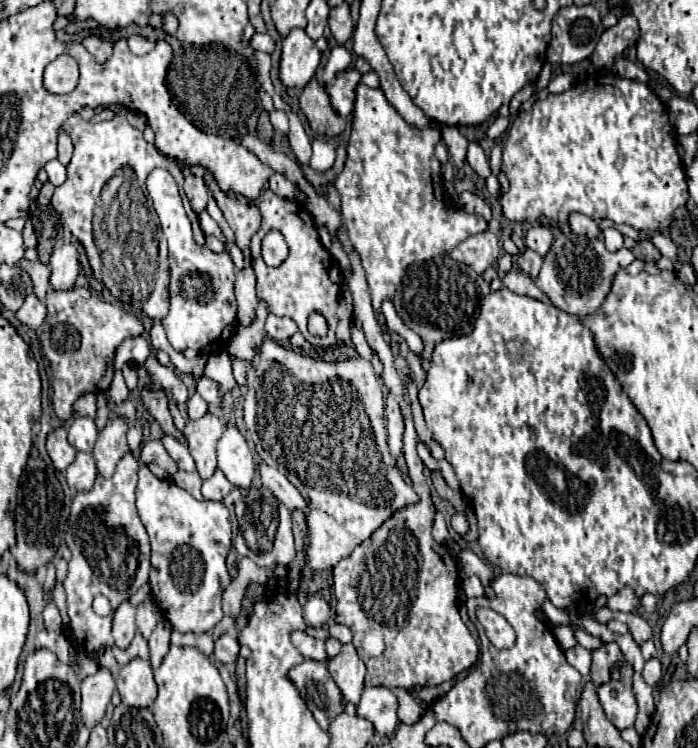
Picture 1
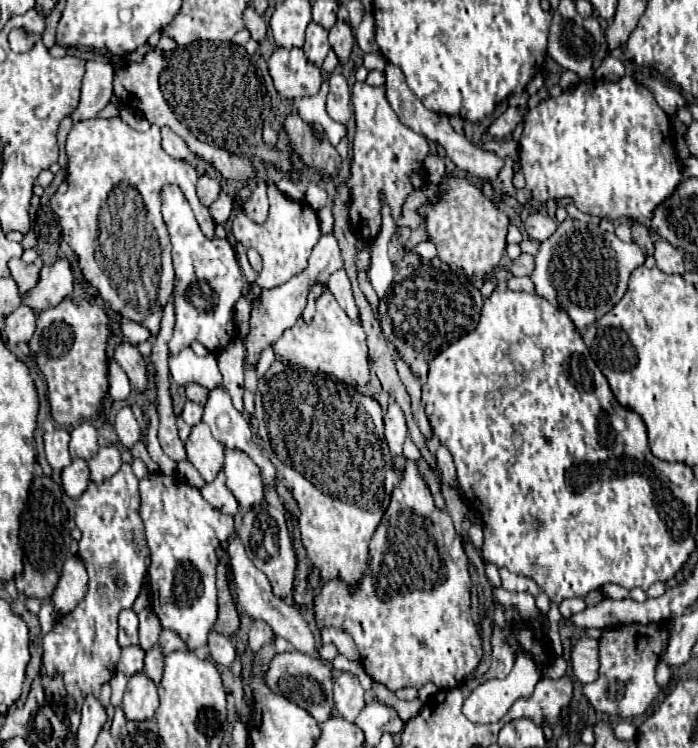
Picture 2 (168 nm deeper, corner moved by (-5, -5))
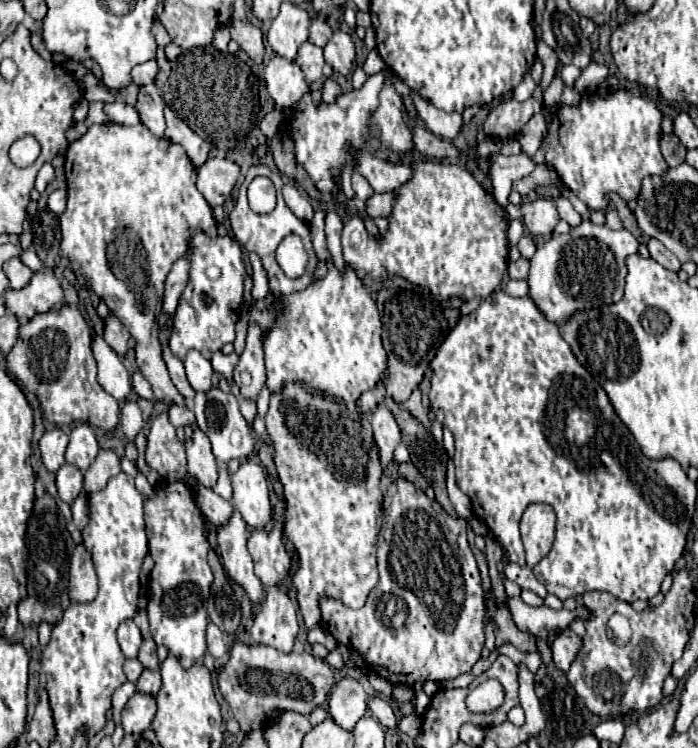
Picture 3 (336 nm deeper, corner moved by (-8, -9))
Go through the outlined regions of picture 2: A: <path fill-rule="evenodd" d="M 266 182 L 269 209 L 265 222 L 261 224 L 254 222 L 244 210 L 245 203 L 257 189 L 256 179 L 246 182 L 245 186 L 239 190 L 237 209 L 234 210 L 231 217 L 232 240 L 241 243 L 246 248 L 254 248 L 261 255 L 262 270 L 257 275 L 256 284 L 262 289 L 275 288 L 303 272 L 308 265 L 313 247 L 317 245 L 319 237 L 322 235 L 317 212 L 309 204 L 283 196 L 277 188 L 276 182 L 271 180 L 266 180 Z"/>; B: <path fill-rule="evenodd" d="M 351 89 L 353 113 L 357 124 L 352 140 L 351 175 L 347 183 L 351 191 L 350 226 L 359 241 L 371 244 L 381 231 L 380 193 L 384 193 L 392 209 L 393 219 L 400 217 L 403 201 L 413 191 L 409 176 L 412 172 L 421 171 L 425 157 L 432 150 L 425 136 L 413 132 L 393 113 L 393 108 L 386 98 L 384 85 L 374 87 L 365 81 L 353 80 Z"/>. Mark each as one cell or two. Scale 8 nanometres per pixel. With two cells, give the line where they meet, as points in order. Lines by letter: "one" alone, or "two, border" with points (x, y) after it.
A: one
B: one

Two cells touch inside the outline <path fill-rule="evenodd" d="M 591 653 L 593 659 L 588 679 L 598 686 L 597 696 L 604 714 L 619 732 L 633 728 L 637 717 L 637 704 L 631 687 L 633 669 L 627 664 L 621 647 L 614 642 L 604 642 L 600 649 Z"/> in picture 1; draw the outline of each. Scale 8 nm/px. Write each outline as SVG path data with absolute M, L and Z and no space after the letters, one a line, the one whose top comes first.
M604 642L600 649L591 651L591 653L593 659L588 679L597 686L613 681L613 672L627 665L621 647L614 642Z
M631 665L621 666L621 669L613 672L613 681L599 685L597 690L604 714L619 732L633 728L637 717L637 704L631 687L632 676Z

